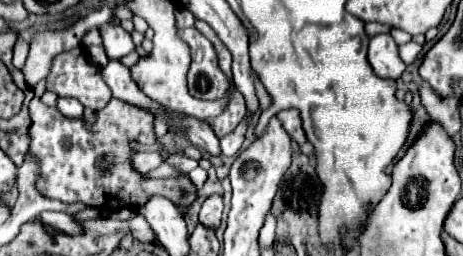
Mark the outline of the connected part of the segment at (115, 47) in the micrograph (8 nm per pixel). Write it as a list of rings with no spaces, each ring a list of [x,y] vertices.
[[[103,25],[101,27],[101,37],[103,37],[105,53],[111,61],[119,61],[121,57],[135,51],[135,43],[131,41],[131,35],[123,27]]]

